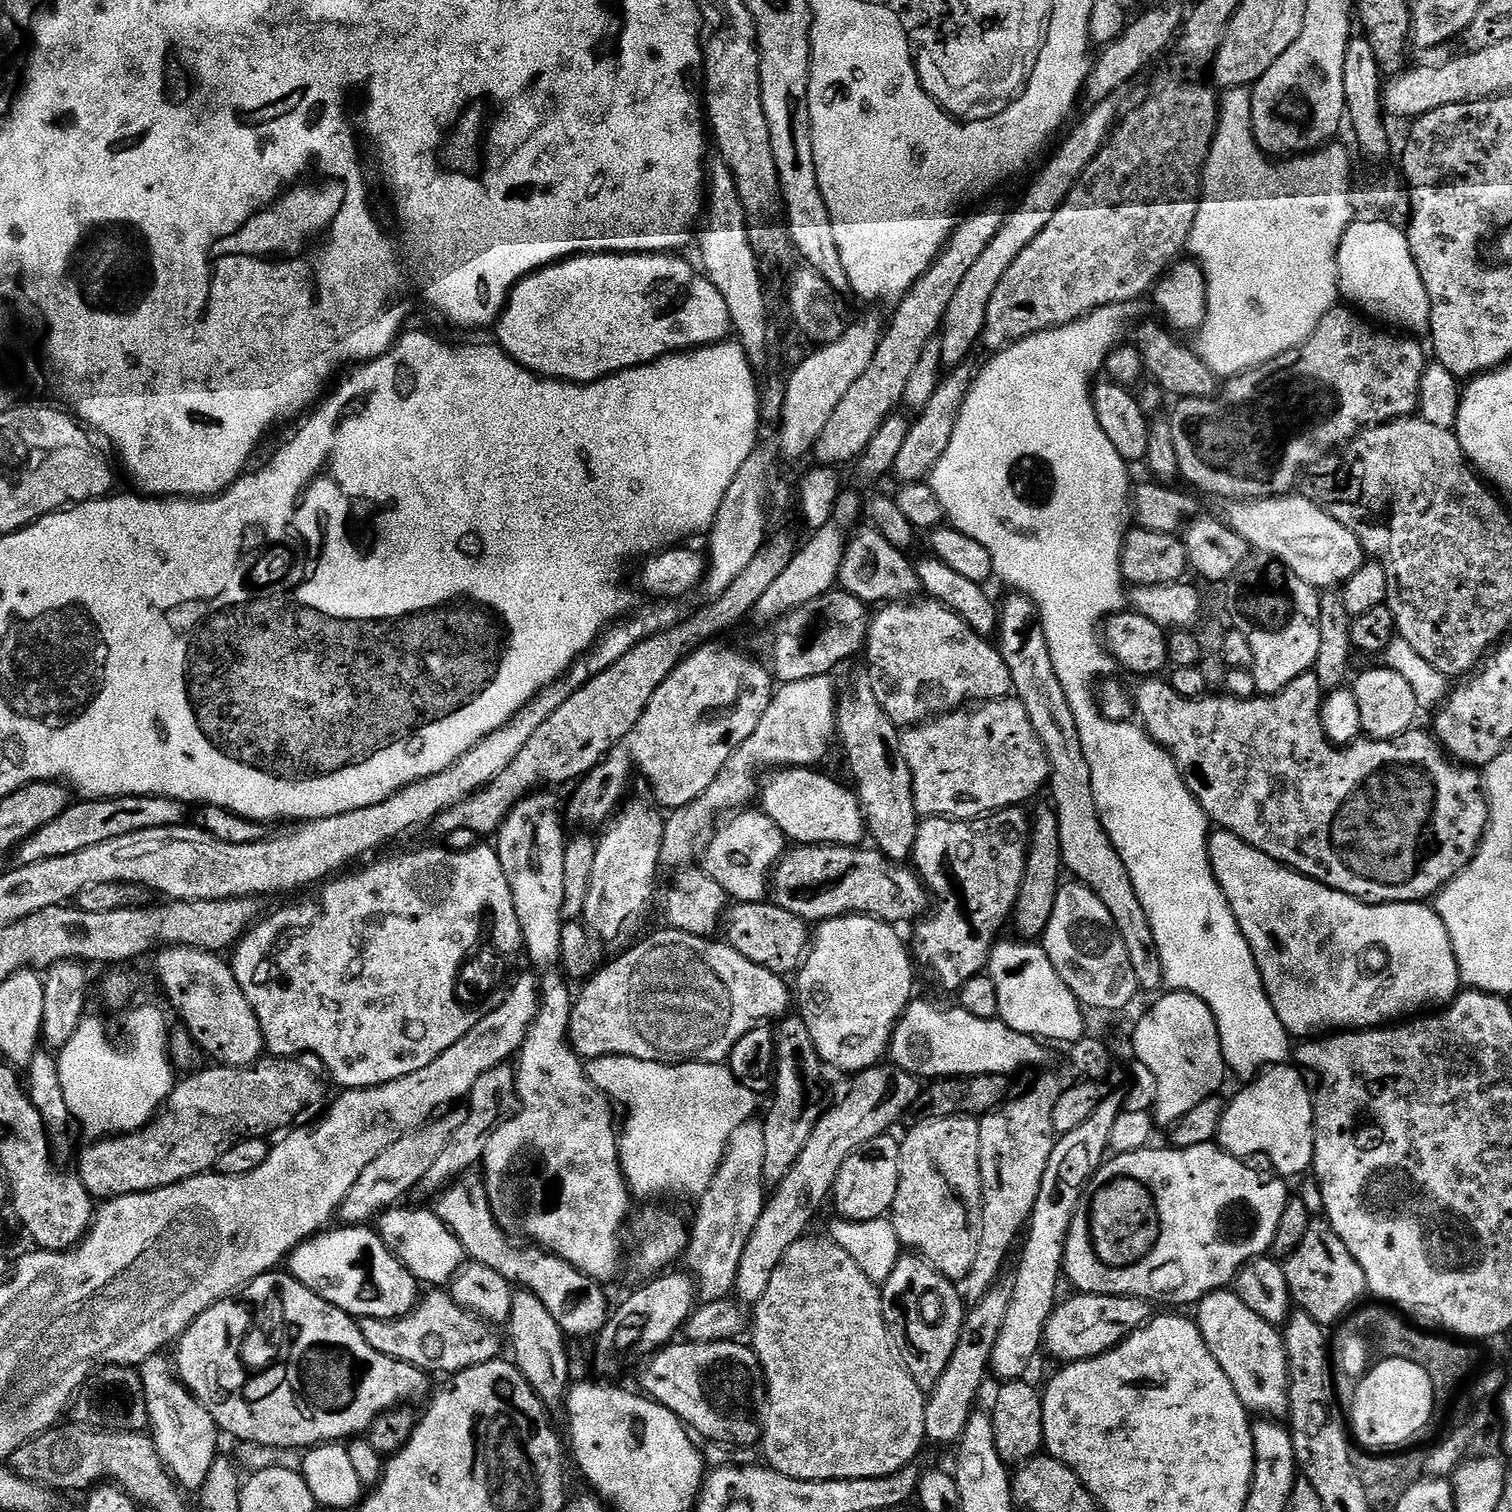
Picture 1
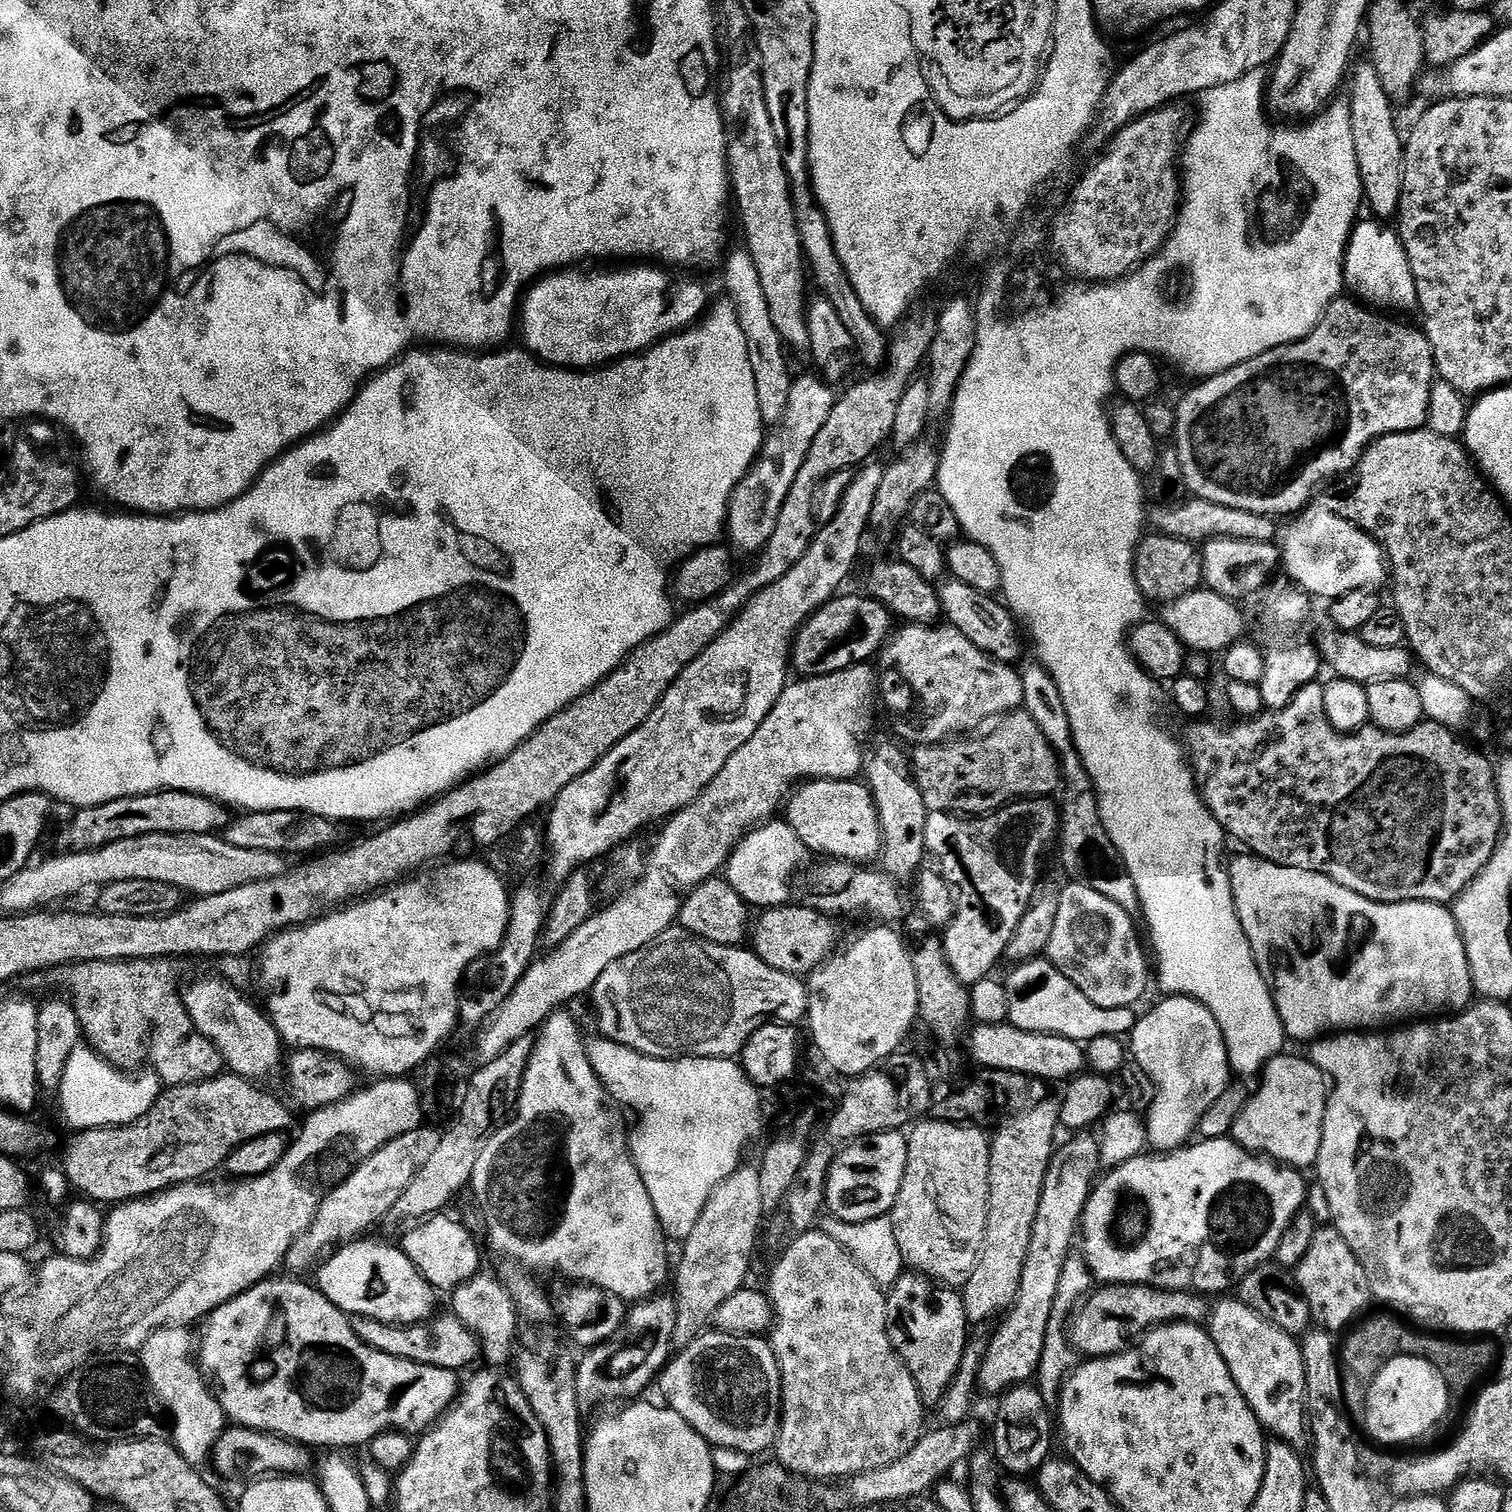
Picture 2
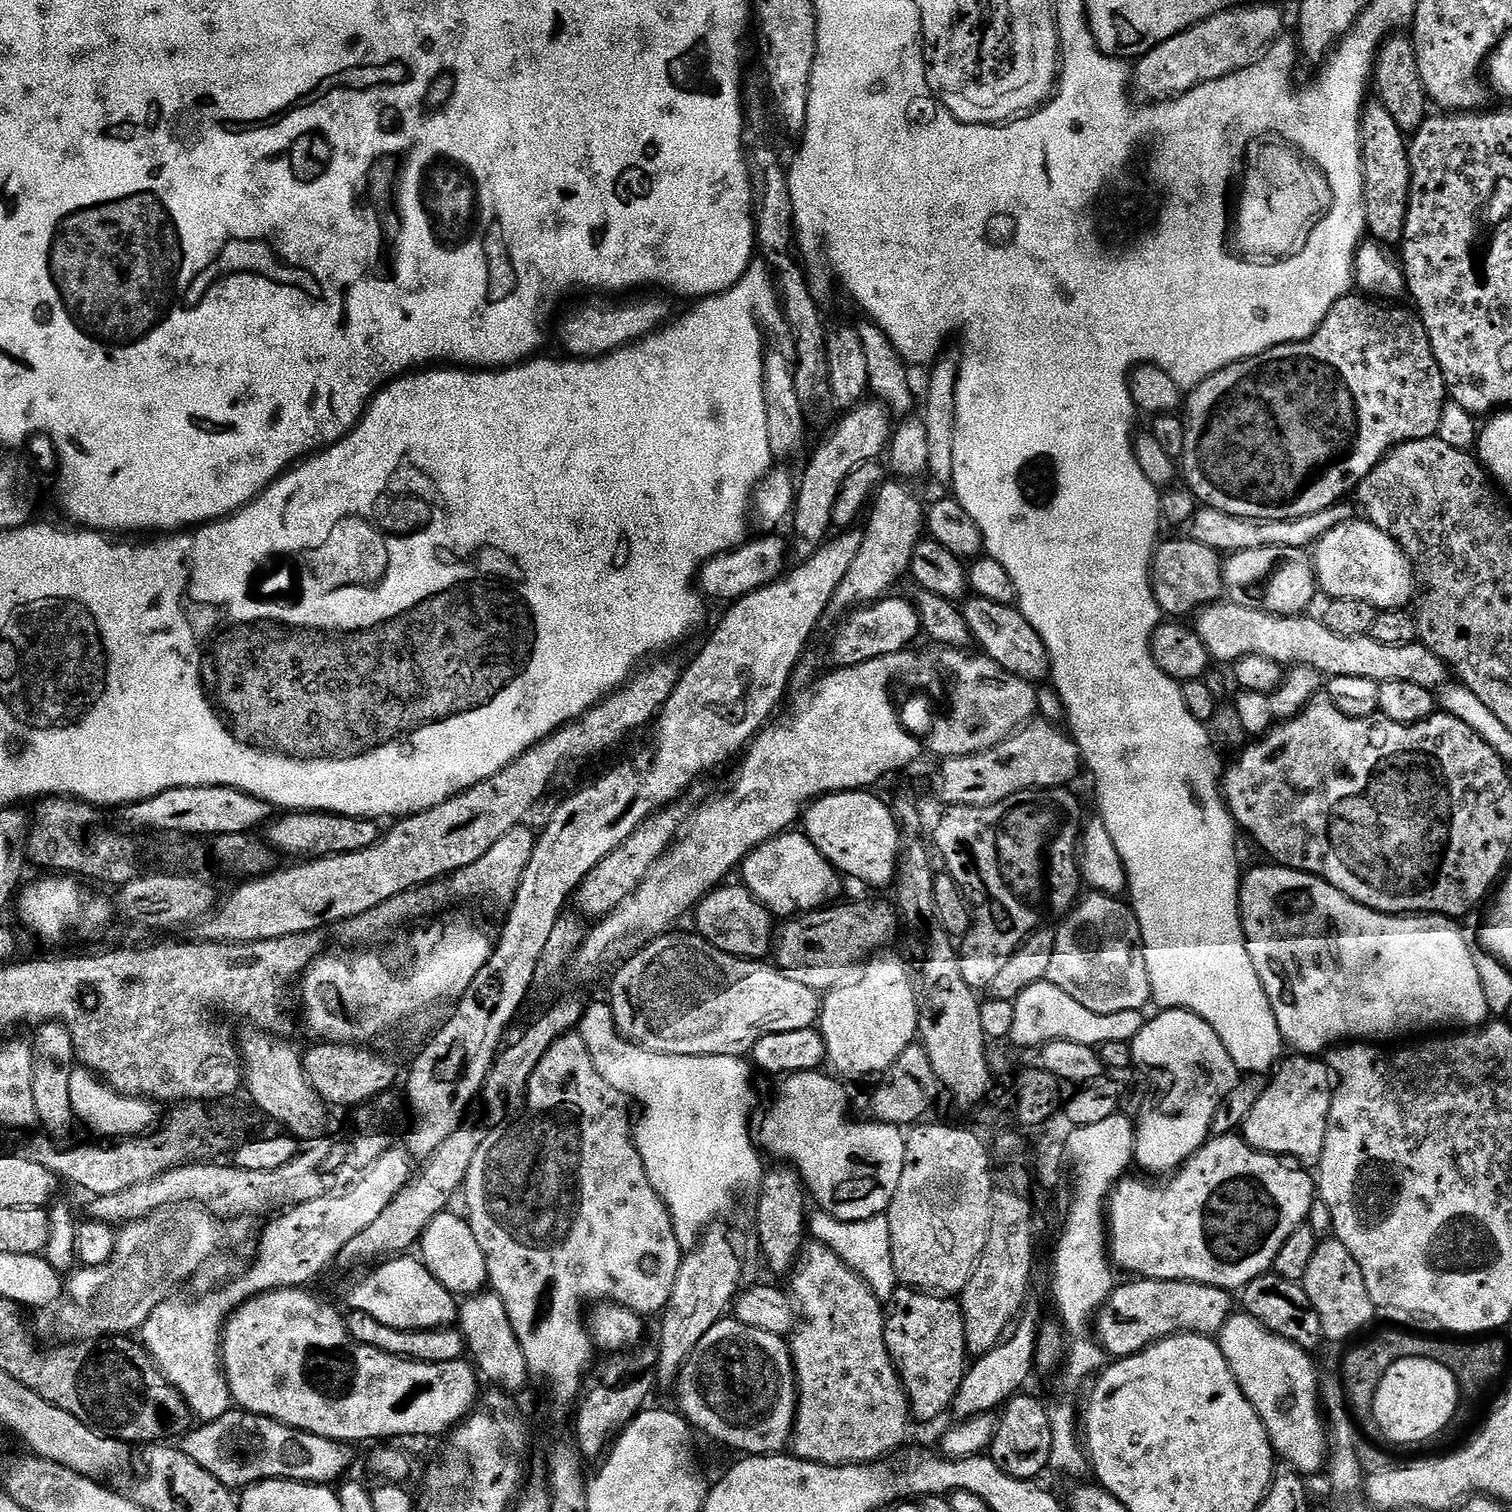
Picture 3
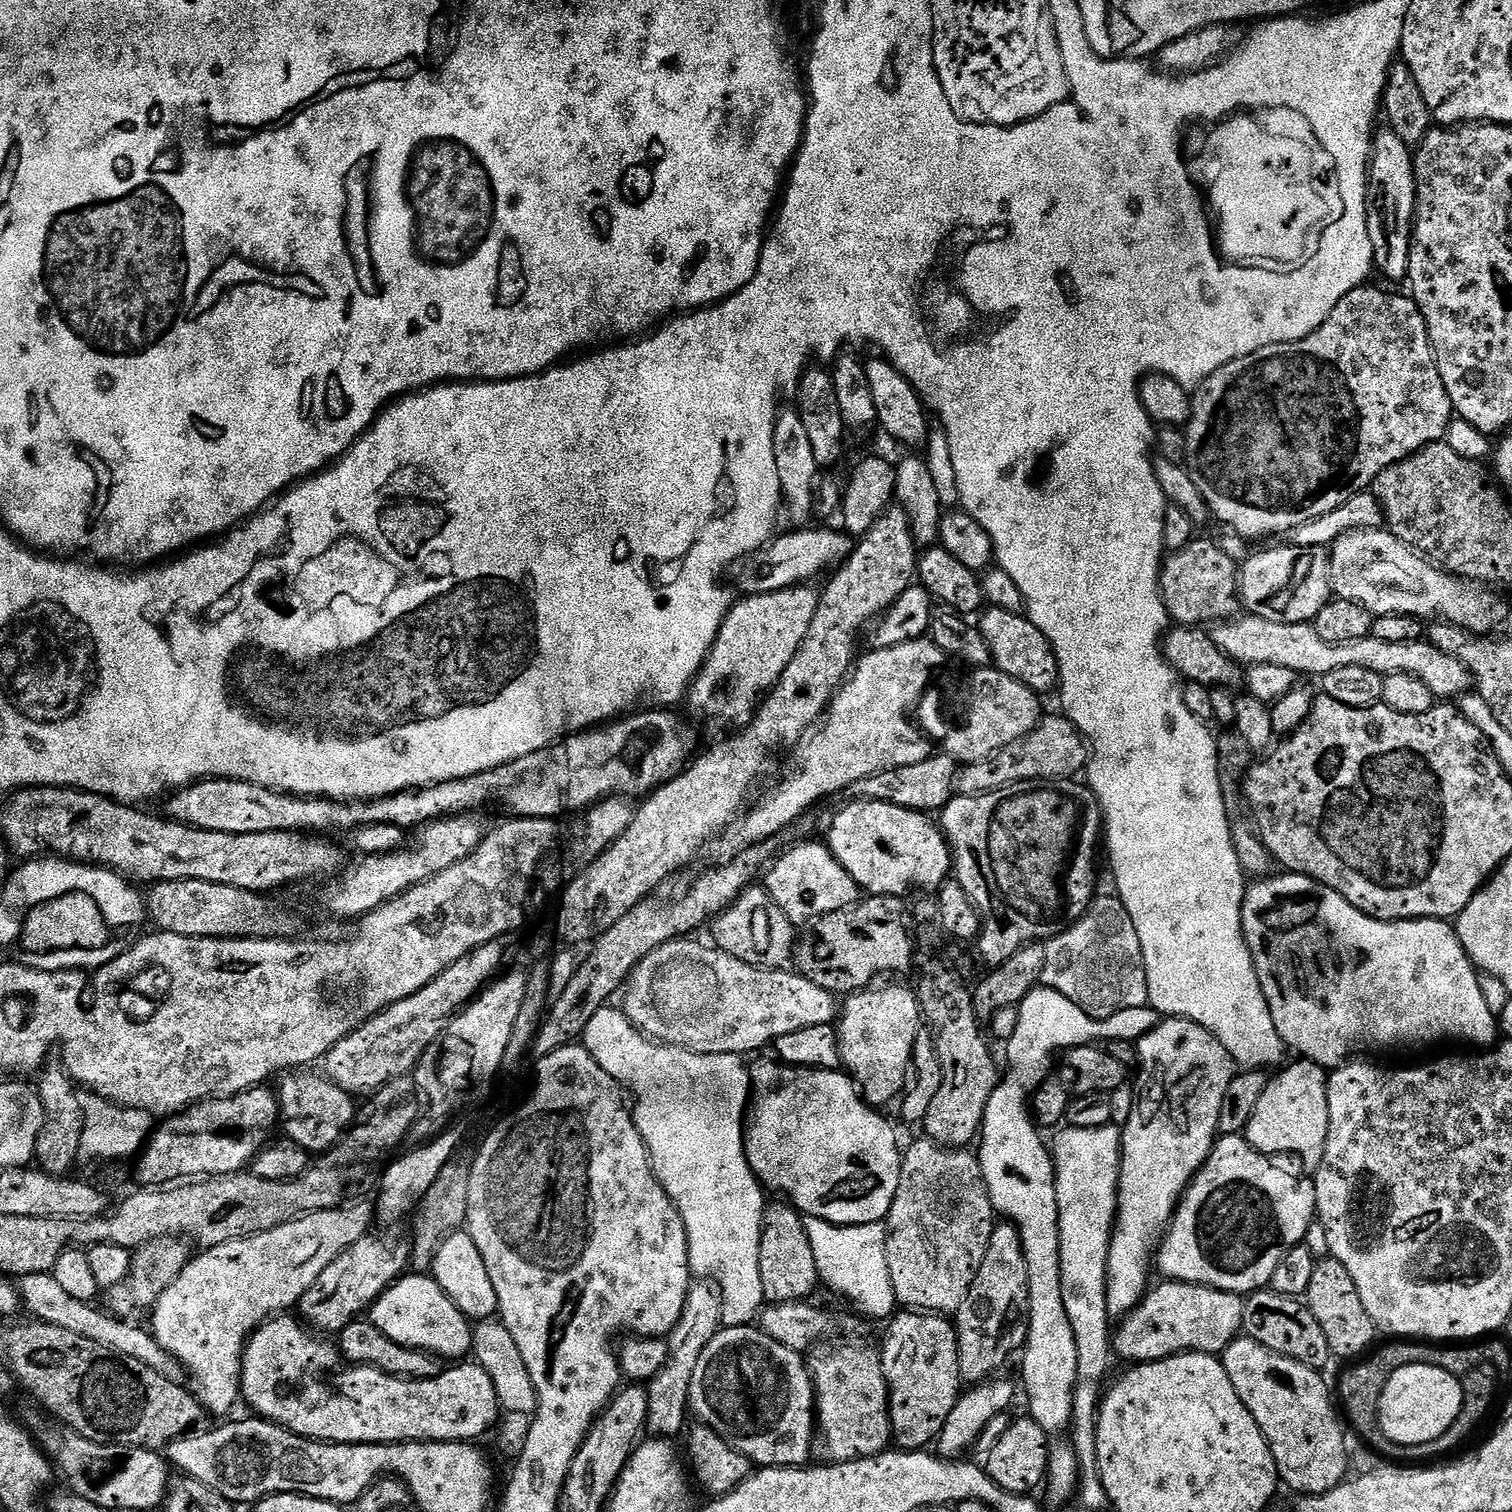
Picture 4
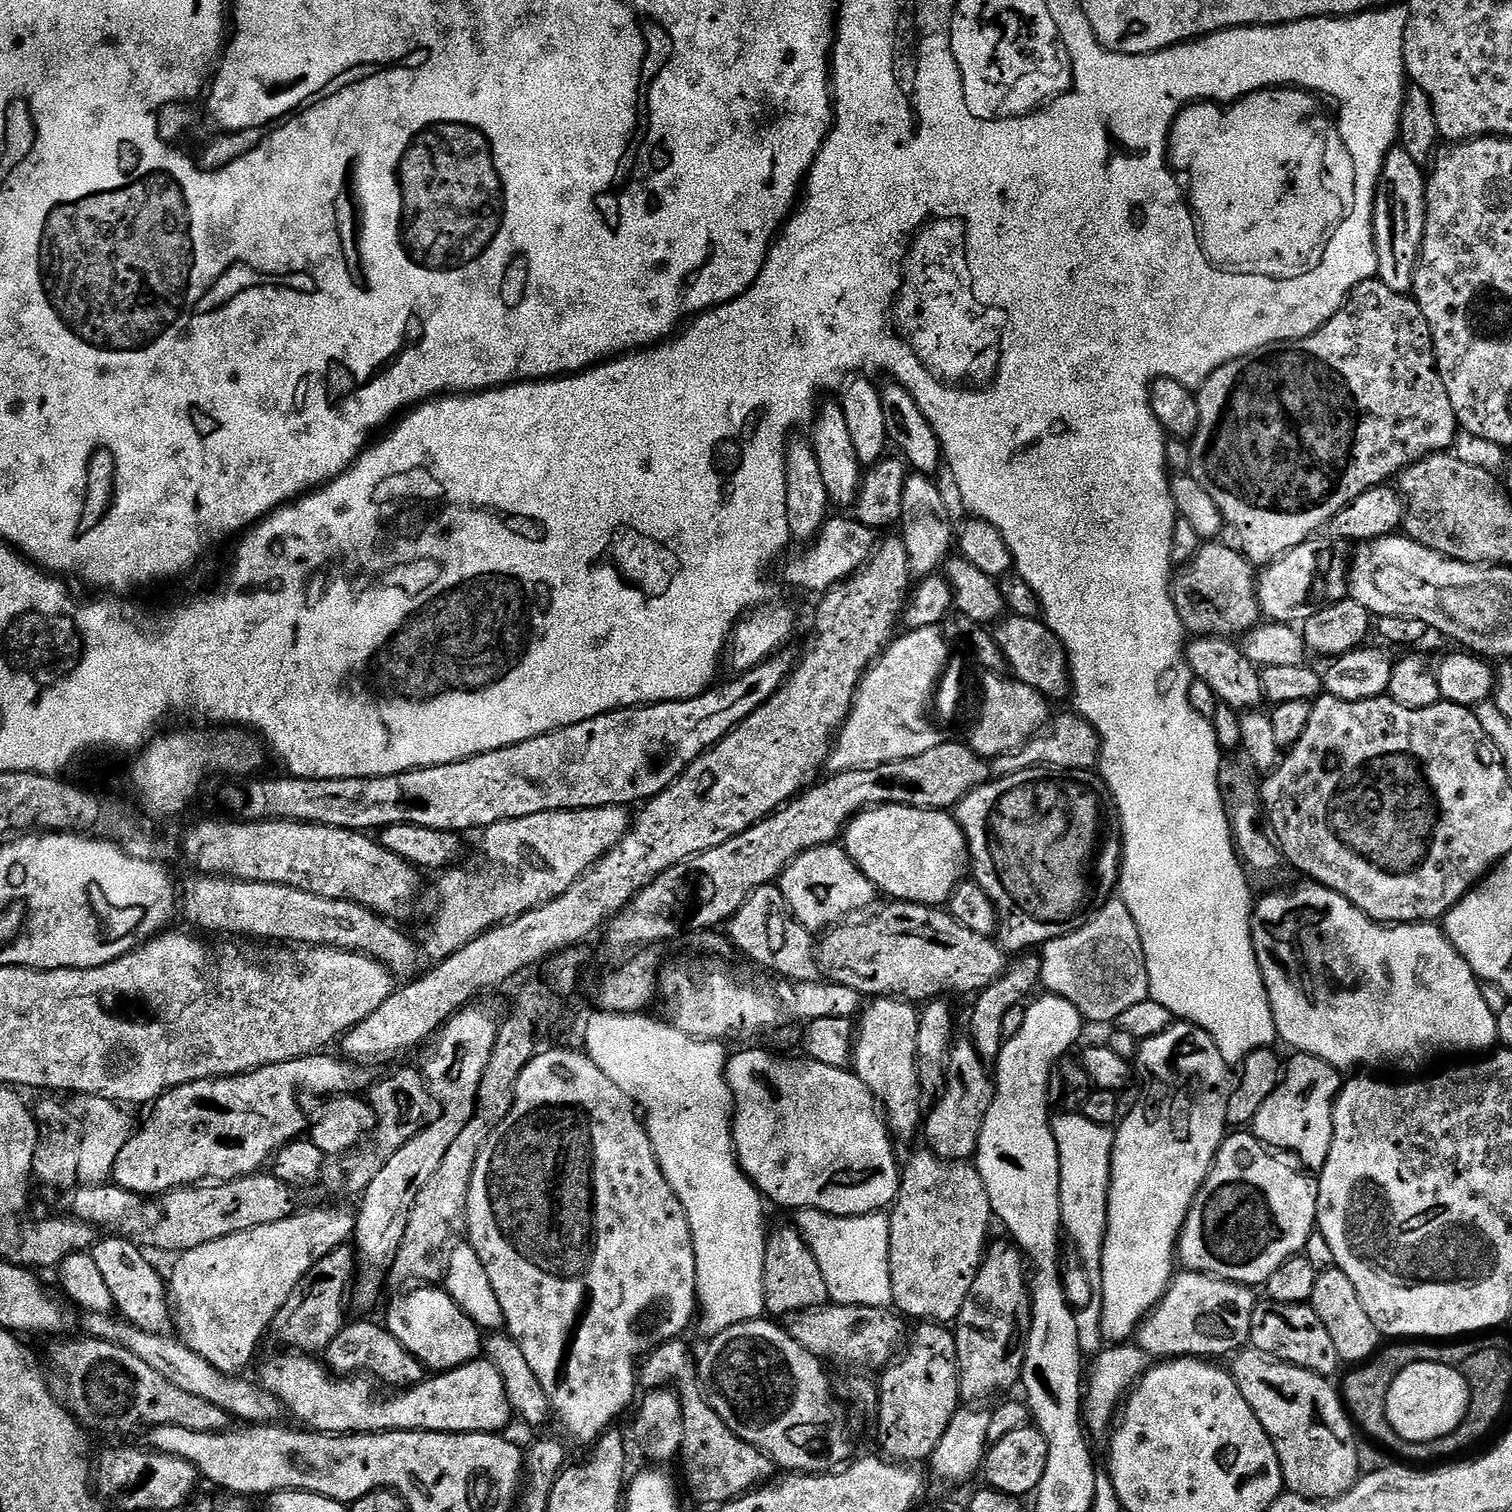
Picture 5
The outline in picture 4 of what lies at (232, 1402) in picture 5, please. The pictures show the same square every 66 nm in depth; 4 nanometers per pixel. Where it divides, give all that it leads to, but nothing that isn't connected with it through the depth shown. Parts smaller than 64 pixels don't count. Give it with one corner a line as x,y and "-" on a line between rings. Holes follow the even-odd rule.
38,1272
19,1277
18,1287
23,1305
32,1311
29,1313
35,1319
58,1326
62,1330
70,1330
74,1334
82,1334
82,1338
90,1338
90,1342
98,1346
106,1346
126,1354
126,1358
138,1358
138,1362
146,1362
146,1366
158,1370
158,1374
171,1380
176,1380
179,1372
182,1372
180,1361
158,1343
147,1327
139,1328
136,1324
128,1324
132,1322
116,1314
107,1316
106,1313
94,1308
96,1306
91,1303
84,1303
78,1298
71,1297
62,1290
52,1274

